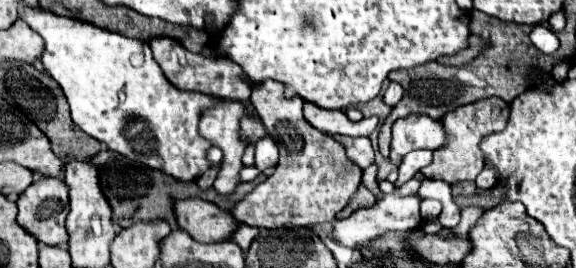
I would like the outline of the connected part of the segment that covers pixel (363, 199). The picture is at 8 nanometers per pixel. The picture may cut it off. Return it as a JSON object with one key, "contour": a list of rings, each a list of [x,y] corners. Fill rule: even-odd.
{"contour":[[[360,184],[358,192],[356,192],[356,198],[352,198],[352,202],[348,202],[348,206],[338,214],[338,218],[348,218],[354,210],[372,206],[374,202],[376,202],[376,196],[374,196],[370,190],[366,190],[366,187],[363,184]]]}

